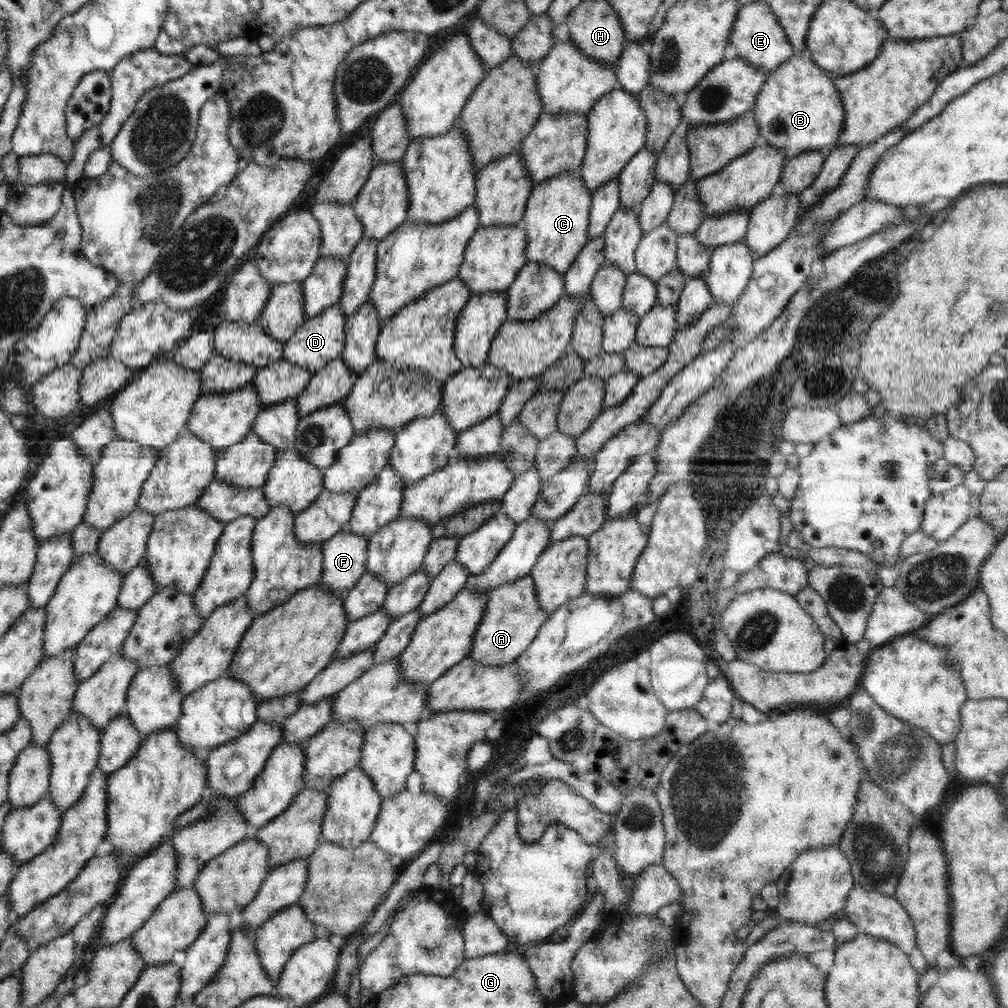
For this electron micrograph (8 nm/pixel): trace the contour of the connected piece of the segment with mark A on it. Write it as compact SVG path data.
M530 575L507 582L488 592L485 611L467 656L488 666L500 666L515 661L530 646L542 624L550 616L539 605L536 593L538 592Z

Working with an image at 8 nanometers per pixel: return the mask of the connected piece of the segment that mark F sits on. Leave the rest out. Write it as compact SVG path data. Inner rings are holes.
M345 529L325 540L321 547L323 571L318 583L334 594L345 593L354 588L365 573L368 536Z

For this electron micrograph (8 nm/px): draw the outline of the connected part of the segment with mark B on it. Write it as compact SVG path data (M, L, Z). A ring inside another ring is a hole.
M807 52L794 53L776 70L766 75L749 115L755 118L759 135L764 136L767 144L782 151L787 159L808 151L822 151L832 147L840 136L845 119L845 110L839 92L832 81L832 75L812 62Z

